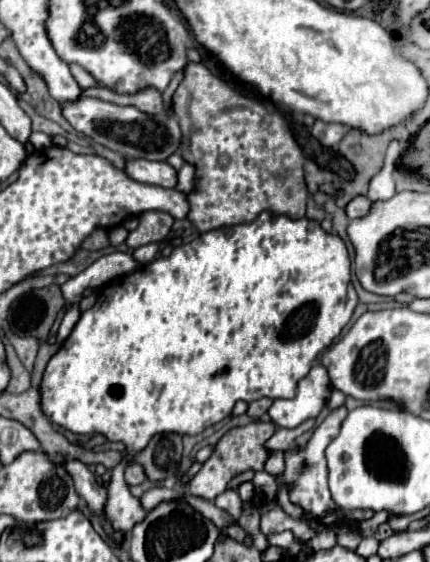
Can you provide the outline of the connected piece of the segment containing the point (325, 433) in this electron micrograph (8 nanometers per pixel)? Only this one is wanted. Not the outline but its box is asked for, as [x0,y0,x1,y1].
[279,405,347,517]

